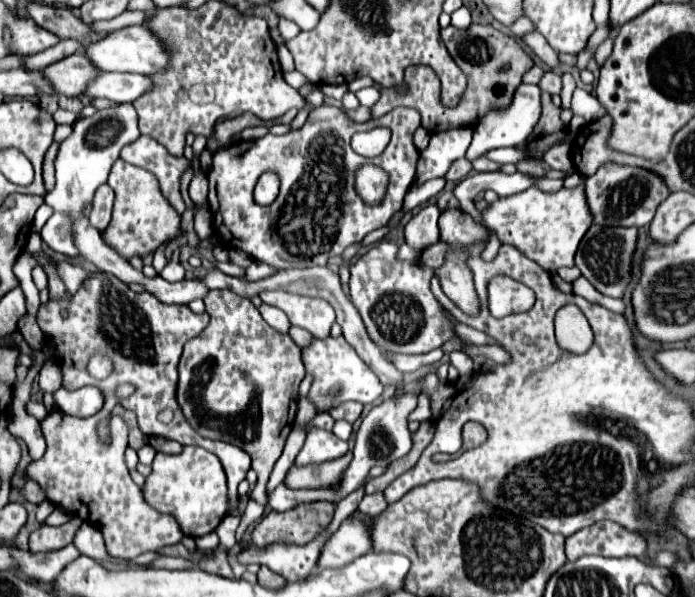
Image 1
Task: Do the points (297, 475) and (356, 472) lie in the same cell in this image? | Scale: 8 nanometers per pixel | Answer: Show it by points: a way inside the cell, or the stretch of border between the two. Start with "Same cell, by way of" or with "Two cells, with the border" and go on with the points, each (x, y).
Two cells, with the border (283, 483), (288, 488), (293, 489), (314, 489), (333, 486), (343, 476), (344, 470), (350, 465), (353, 451)

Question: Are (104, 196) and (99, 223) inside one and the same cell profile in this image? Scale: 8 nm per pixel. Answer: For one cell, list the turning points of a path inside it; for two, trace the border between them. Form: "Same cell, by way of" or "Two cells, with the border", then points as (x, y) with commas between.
Same cell, by way of (97, 209)

